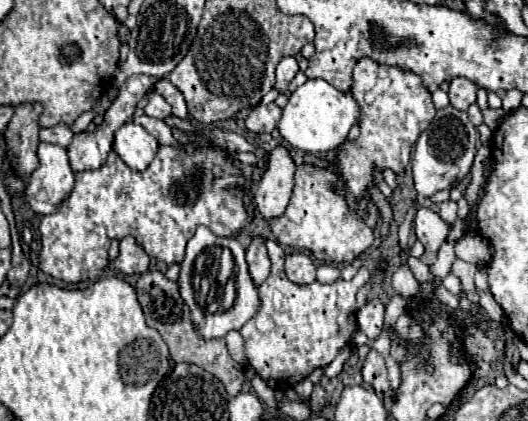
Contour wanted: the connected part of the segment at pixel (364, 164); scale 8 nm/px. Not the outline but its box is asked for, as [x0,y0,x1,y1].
[335,58,435,208]

